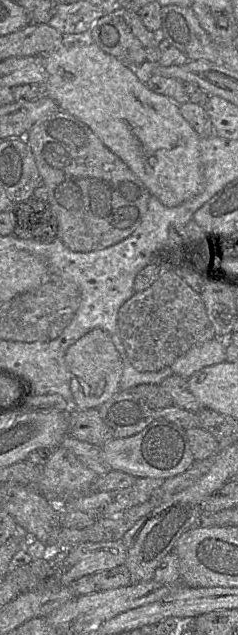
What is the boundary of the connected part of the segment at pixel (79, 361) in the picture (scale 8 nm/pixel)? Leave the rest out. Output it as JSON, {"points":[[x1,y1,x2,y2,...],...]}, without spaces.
{"points":[[93,329,71,345,66,351,65,362,71,374,72,409,98,409,119,392,124,364,109,335,103,330]]}

